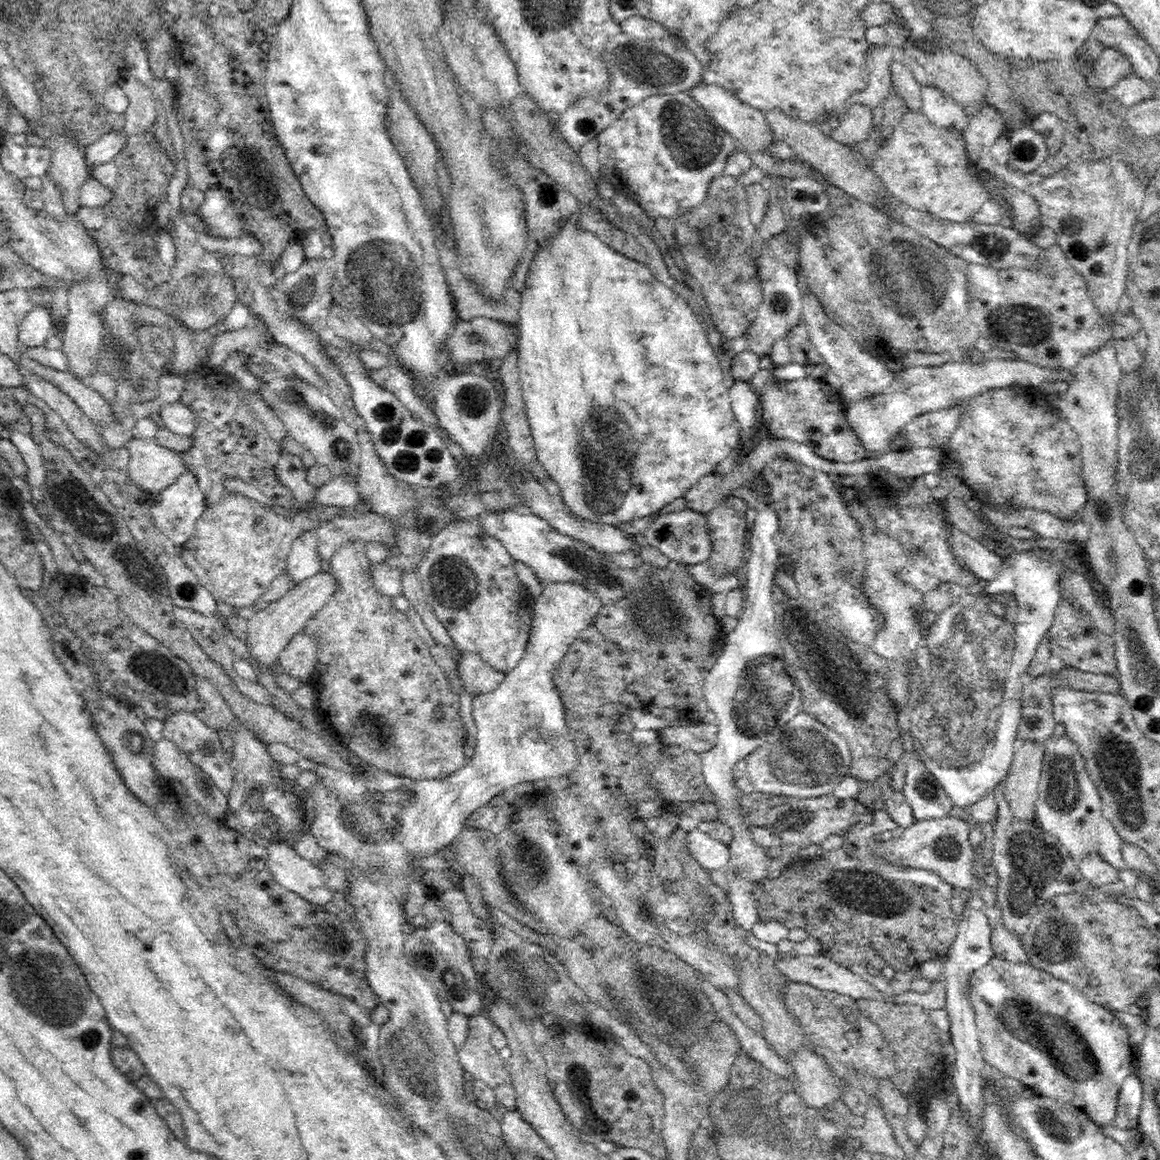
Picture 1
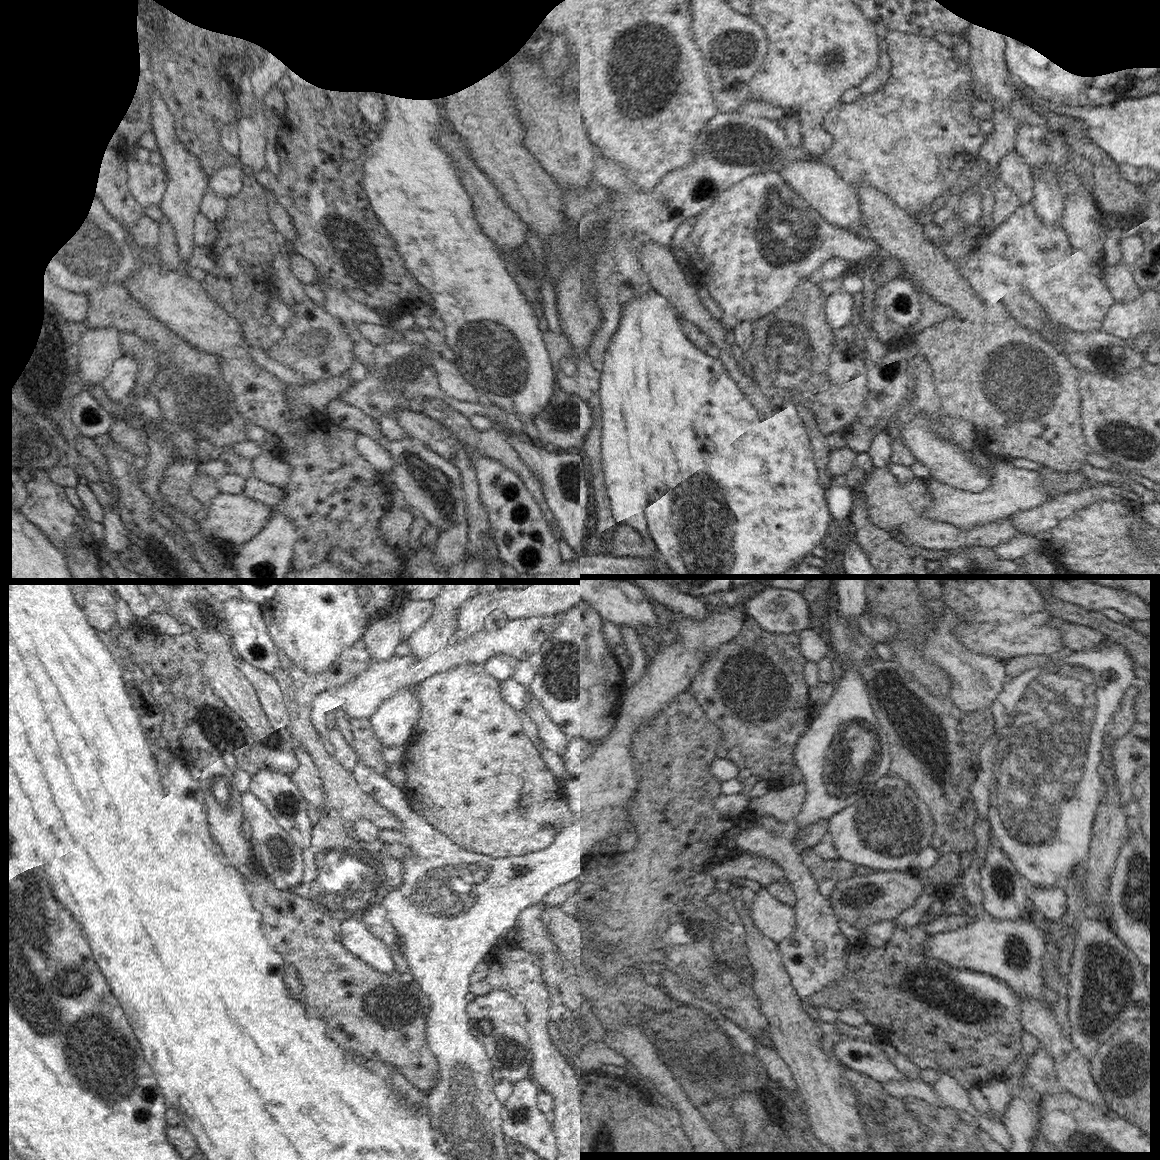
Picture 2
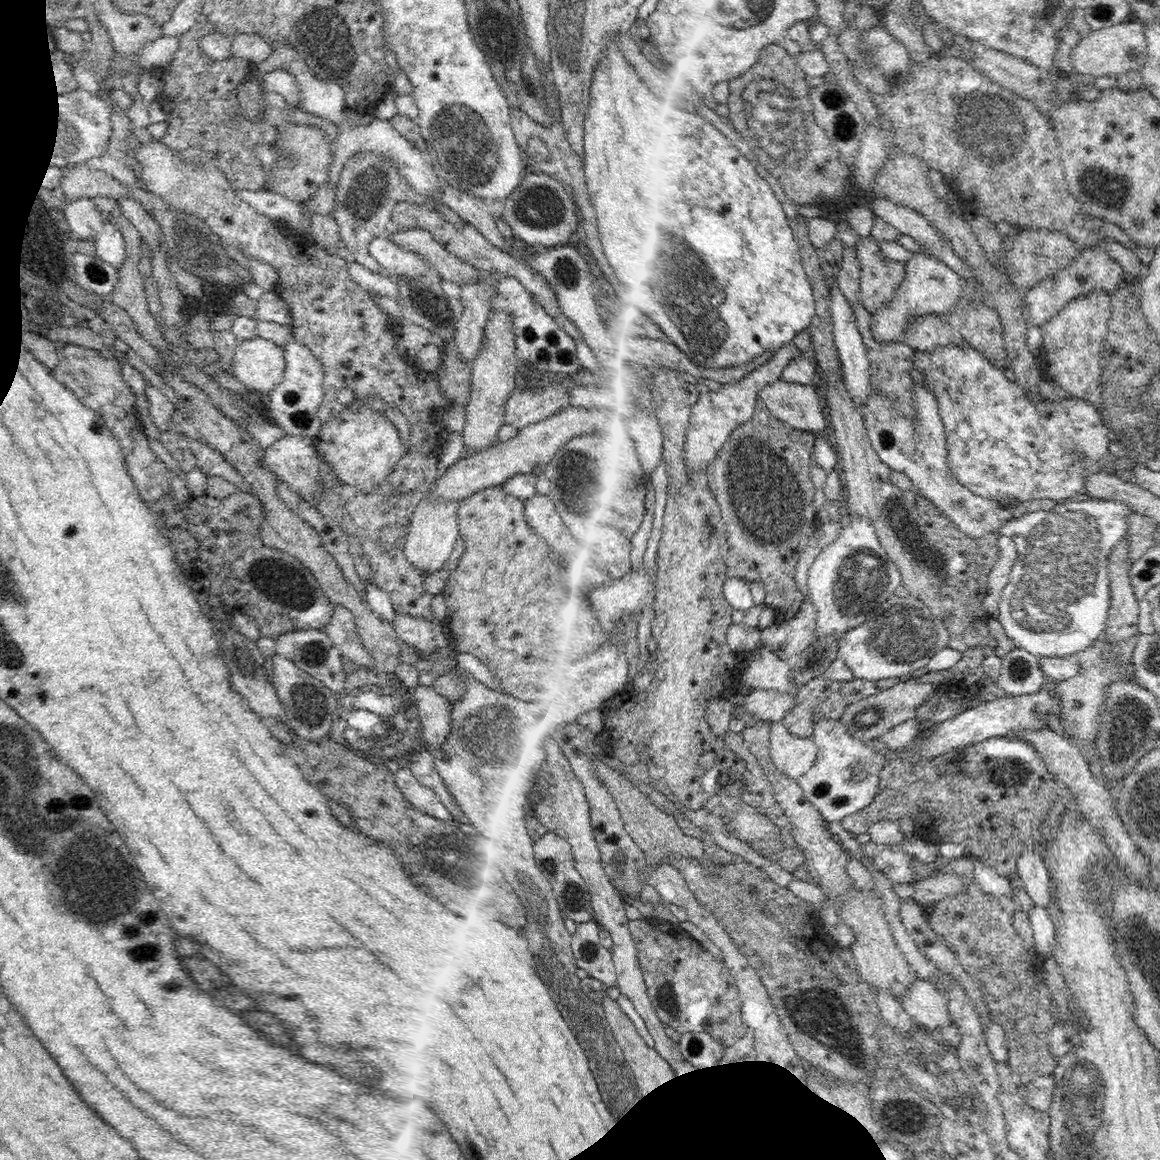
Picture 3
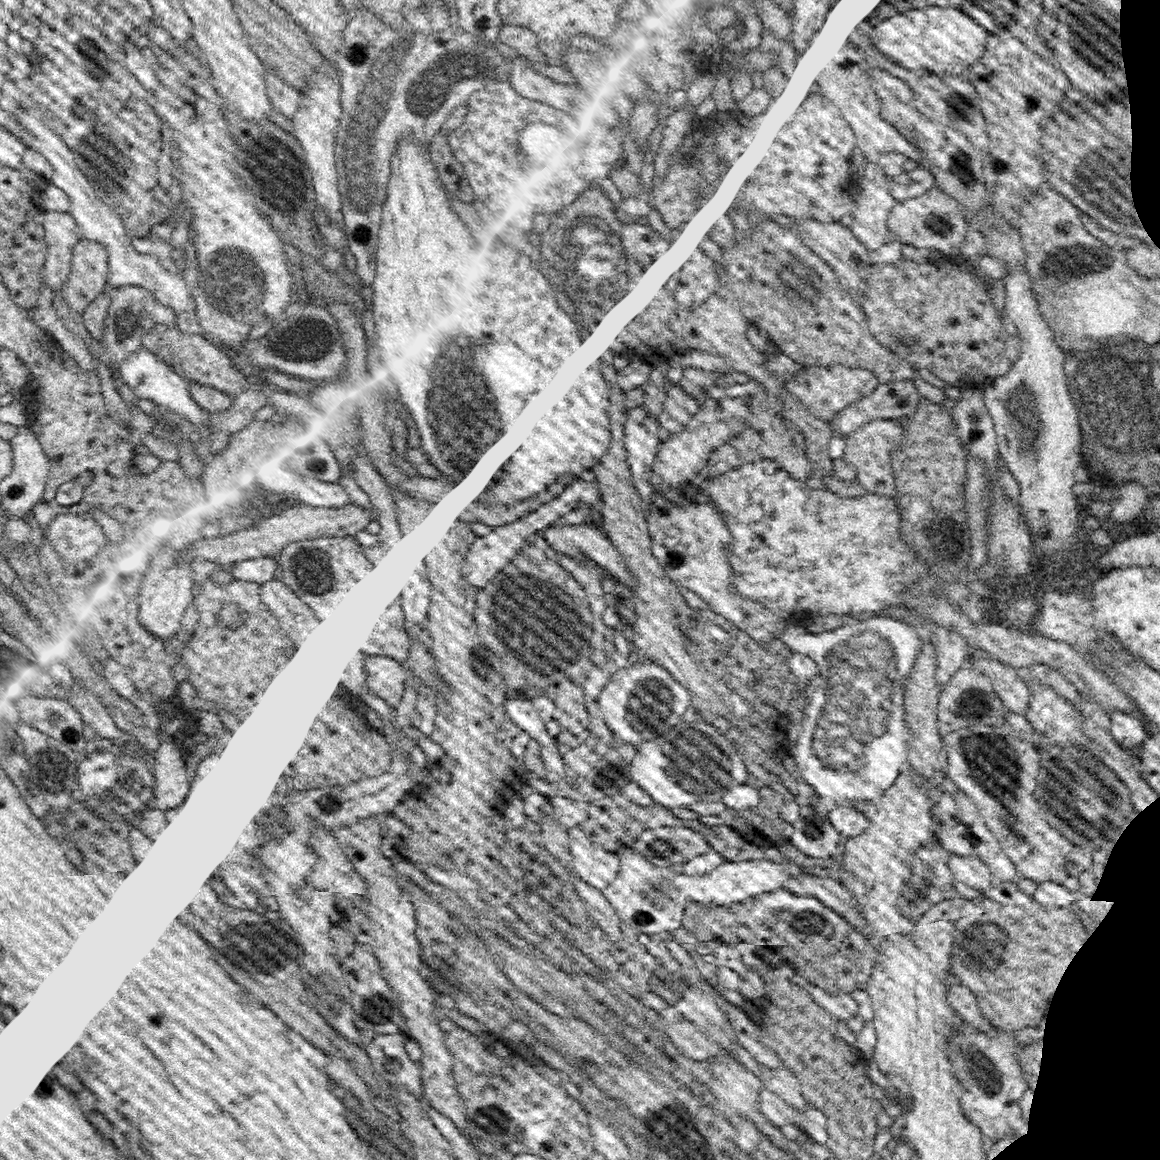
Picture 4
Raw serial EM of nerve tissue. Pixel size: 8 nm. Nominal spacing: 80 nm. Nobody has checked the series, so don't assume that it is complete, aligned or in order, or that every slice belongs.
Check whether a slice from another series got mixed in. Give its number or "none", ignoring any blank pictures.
none

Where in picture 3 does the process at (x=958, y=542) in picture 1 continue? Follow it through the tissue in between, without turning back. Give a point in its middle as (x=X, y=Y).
(x=1109, y=487)

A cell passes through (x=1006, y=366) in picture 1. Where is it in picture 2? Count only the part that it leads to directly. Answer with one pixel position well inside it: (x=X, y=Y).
(x=1015, y=490)

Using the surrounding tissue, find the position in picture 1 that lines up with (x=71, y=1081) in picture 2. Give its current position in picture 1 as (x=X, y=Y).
(x=18, y=1008)

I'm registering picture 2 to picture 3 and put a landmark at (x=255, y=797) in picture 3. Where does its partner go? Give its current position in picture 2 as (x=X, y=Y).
(x=232, y=955)

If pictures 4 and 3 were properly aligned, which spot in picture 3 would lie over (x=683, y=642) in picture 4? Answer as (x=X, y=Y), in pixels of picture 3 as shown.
(x=896, y=522)

